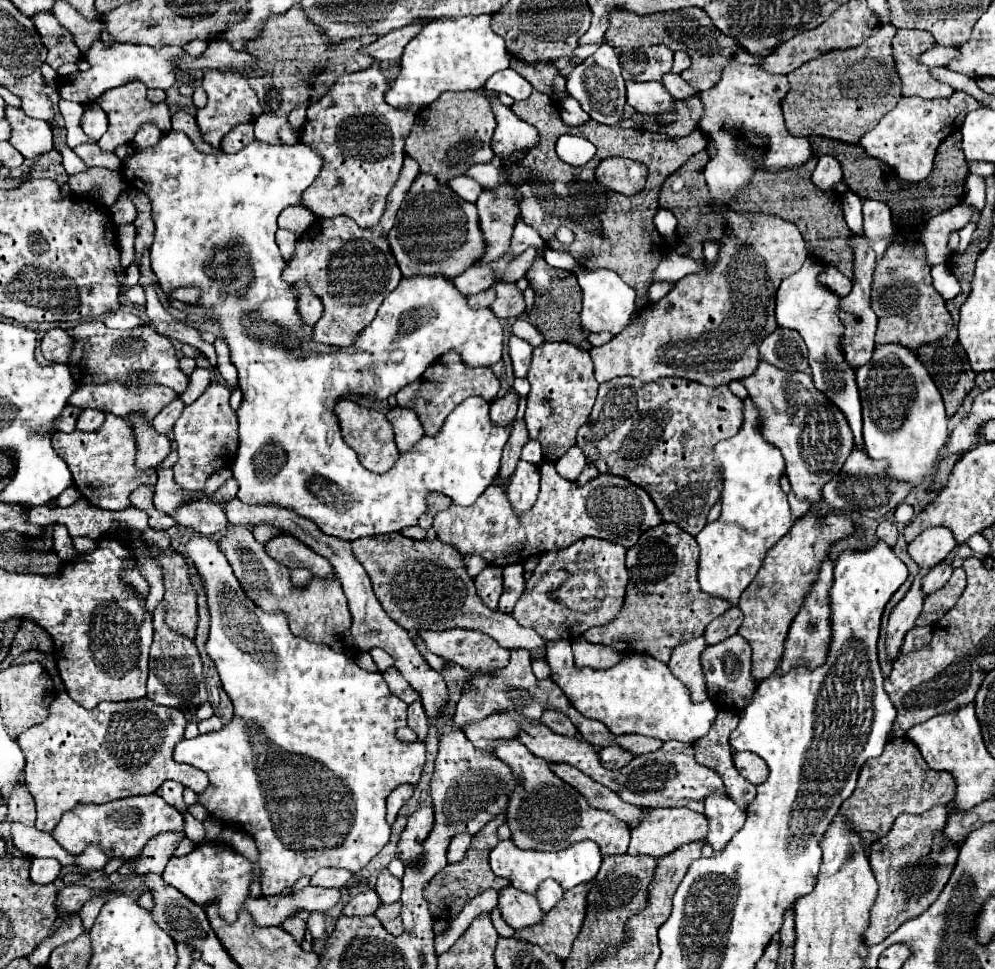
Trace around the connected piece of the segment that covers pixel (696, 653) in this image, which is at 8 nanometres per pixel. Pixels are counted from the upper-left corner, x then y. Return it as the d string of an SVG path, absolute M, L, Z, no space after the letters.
M695 637L673 649L669 669L689 689L693 703L707 701L705 675L701 669L701 653L707 647L705 637Z

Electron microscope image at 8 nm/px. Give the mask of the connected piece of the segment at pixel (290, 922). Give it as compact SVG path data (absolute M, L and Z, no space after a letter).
M289 917L283 925L281 925L287 933L291 933L295 937L297 943L303 941L303 935L305 935L305 923L301 917Z

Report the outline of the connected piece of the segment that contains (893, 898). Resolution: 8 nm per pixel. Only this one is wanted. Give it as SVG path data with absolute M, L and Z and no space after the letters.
M935 805L923 815L903 813L897 817L893 829L871 845L869 865L879 883L879 895L871 907L865 945L871 947L873 943L881 943L899 925L923 913L941 895L957 861L957 847L941 847L947 815L949 811L945 805Z

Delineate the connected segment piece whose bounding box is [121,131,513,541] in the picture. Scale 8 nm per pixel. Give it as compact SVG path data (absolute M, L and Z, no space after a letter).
M169 131L167 135L161 135L159 143L149 147L149 149L143 149L143 151L137 151L133 153L121 167L121 173L127 181L127 185L131 189L141 189L149 199L151 199L151 205L153 205L153 221L155 221L155 241L151 245L151 267L157 275L157 283L159 287L165 291L165 293L171 293L173 289L177 287L199 287L203 291L201 295L201 307L205 309L211 309L215 311L215 321L221 325L221 337L227 341L229 349L231 349L231 363L237 367L239 371L239 387L243 391L243 403L239 405L237 409L237 415L239 415L239 451L237 451L237 457L231 465L233 469L233 477L239 481L239 493L237 497L241 501L245 501L247 505L281 505L281 507L287 507L287 509L293 509L297 511L301 517L305 519L311 519L317 527L321 527L323 533L327 535L333 535L337 539L343 539L343 541L355 541L359 537L375 537L375 535L387 535L387 533L397 533L405 527L411 527L411 525L417 525L419 517L425 513L425 497L431 493L431 491L441 491L445 493L447 497L453 499L453 503L457 505L473 505L475 499L489 487L493 485L497 473L499 473L499 465L501 465L501 451L509 439L509 433L513 429L513 423L509 423L507 427L501 427L501 425L495 425L489 417L489 403L483 401L481 397L469 397L467 401L463 401L445 421L443 429L439 435L435 437L421 437L419 443L413 445L411 451L407 451L405 455L399 455L397 462L383 475L375 475L375 473L369 473L359 461L357 461L357 455L351 447L345 445L343 437L341 437L341 429L339 429L339 421L333 413L333 407L335 403L341 399L343 393L361 393L361 395L369 395L369 397L375 397L375 399L387 399L389 395L395 395L399 389L403 389L405 385L413 383L415 379L419 379L423 375L423 371L433 363L437 361L443 353L447 351L459 351L459 349L465 349L465 365L469 367L491 367L495 365L499 359L501 359L501 353L503 353L503 327L499 323L499 319L493 315L491 309L471 309L467 305L467 297L461 295L457 291L457 287L453 285L451 279L445 279L445 277L425 277L425 275L417 275L417 277L409 277L409 279L401 279L401 283L397 285L395 291L391 291L387 295L387 299L381 303L379 307L379 313L377 317L373 319L373 323L357 337L355 345L351 347L343 347L343 349L337 349L335 353L331 355L319 355L319 353L309 353L309 357L297 357L295 351L287 349L281 341L273 343L273 341L259 341L259 339L253 339L245 333L243 325L241 325L241 319L243 317L255 317L255 319L269 319L281 327L285 327L289 333L293 335L299 335L299 329L303 329L303 321L301 321L301 315L297 311L297 301L293 297L293 293L289 291L289 285L283 281L281 283L281 273L285 269L285 261L279 253L279 247L275 243L275 231L277 231L277 217L283 209L291 207L291 205L299 205L301 203L301 197L303 197L303 191L315 181L315 177L319 175L321 171L321 165L323 165L323 159L311 151L307 145L301 145L301 141L297 141L295 145L267 145L267 143L261 143L261 141L253 141L251 145L247 145L243 151L235 153L235 155L205 155L201 151L195 149L195 145L189 141L189 137L185 137L183 133L177 133L177 131Z

